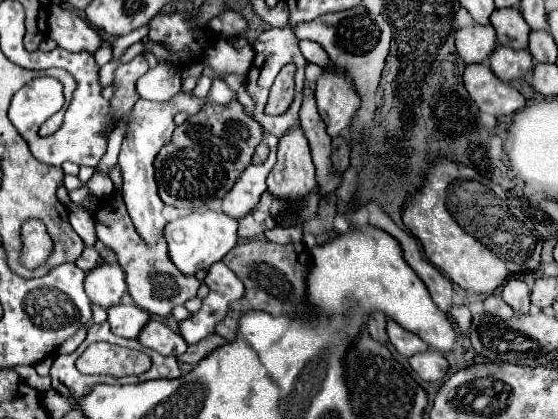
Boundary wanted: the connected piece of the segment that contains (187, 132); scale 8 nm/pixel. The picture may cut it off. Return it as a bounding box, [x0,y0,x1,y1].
[155,103,263,209]

